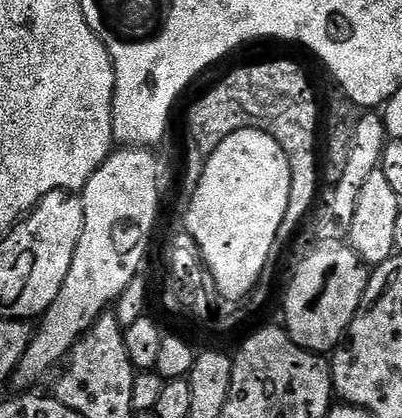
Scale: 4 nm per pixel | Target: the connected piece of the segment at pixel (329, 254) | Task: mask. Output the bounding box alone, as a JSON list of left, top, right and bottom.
[283,238,369,354]

